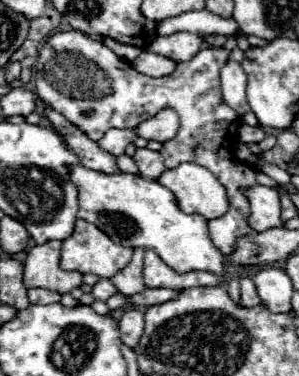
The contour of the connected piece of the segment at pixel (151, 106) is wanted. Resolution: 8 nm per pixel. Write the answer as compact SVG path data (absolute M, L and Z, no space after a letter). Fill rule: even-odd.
M65 31L47 39L35 65L37 95L43 99L43 103L59 111L93 141L99 141L99 137L103 137L103 133L113 125L127 129L137 127L139 123L157 115L161 109L173 109L179 115L179 131L165 143L165 153L161 155L167 169L175 169L179 163L197 163L201 167L207 165L207 169L227 189L231 205L229 211L223 217L209 221L211 239L223 255L235 251L237 239L253 233L247 221L251 211L245 191L253 185L265 185L271 189L277 187L277 181L255 167L251 169L251 165L237 163L235 159L237 129L241 121L239 115L223 101L219 87L219 71L227 57L227 49L207 47L201 49L191 61L177 63L171 75L151 79L135 71L127 61L119 59L101 41L95 41L79 31Z

